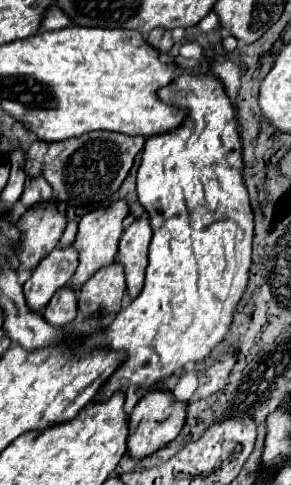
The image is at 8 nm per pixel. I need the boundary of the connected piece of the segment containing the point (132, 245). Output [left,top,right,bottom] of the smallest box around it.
[118,218,152,298]

